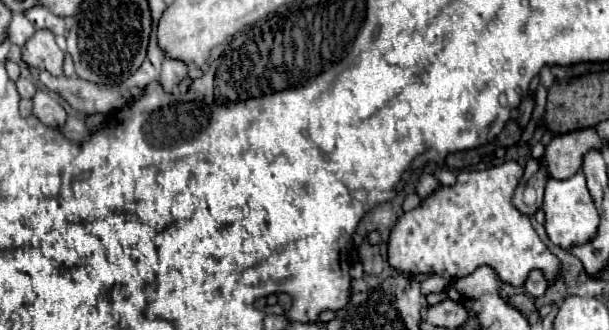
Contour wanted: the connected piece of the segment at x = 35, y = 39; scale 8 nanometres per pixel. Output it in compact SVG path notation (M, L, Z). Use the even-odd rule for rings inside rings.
M37 30L23 46L23 62L37 70L47 70L53 76L63 74L63 52L55 44L49 30Z

